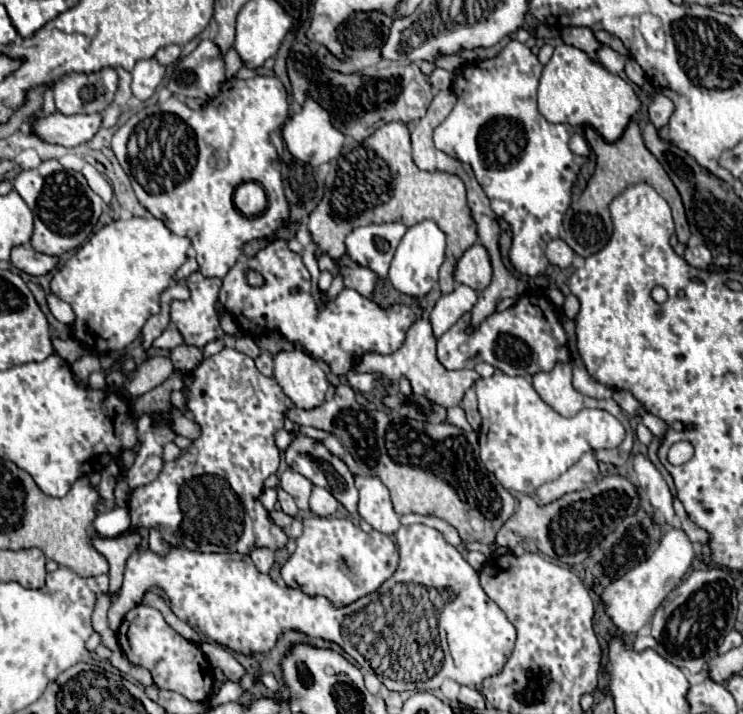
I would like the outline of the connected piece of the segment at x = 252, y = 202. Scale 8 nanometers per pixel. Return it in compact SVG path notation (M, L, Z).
M246 182L236 188L234 204L244 216L256 216L266 208L266 194L256 182Z

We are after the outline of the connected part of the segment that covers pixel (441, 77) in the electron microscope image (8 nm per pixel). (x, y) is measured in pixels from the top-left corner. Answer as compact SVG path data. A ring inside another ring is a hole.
M434 68L434 72L430 74L430 78L428 78L428 82L430 82L430 86L434 88L434 90L446 90L448 86L452 86L452 72L446 72L446 70L442 70L442 68ZM448 74L450 74L450 80L448 80Z

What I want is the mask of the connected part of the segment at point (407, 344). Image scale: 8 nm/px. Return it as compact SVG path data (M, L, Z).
M428 318L416 320L410 328L412 330L408 330L406 340L404 340L404 344L400 346L398 352L394 352L394 354L376 354L376 352L364 354L356 362L354 368L358 372L380 372L384 376L384 382L388 382L388 380L398 382L400 376L406 376L416 394L424 394L428 400L432 400L434 404L440 404L444 408L458 406L462 402L464 392L468 388L472 388L474 382L480 380L480 376L476 374L476 370L446 370L438 362L438 358L436 358L436 342L438 342L438 338L434 336Z

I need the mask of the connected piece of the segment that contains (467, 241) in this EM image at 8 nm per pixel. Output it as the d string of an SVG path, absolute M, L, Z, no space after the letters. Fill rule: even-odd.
M390 122L378 128L364 142L348 140L340 152L340 160L330 162L324 198L310 214L308 230L312 234L312 242L318 246L316 258L326 252L332 260L340 260L346 254L346 236L358 226L366 226L370 222L402 222L410 228L422 220L434 220L448 238L446 264L440 272L440 290L442 294L450 294L456 284L454 266L458 258L478 240L472 226L474 218L470 218L470 206L466 202L466 188L458 176L436 176L420 170L410 156L410 124ZM370 150L376 158L370 158ZM378 158L388 164L392 176L378 176Z

